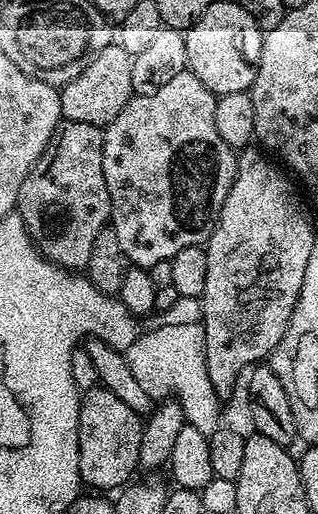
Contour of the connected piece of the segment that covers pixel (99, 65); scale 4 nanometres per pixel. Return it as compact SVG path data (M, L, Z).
M118 44L102 48L102 52L95 54L86 64L86 68L82 68L78 76L74 76L74 80L59 87L61 119L94 124L101 128L109 126L114 116L118 116L118 112L122 112L122 108L126 108L128 101L134 96L133 57L130 52L126 52L126 48Z

